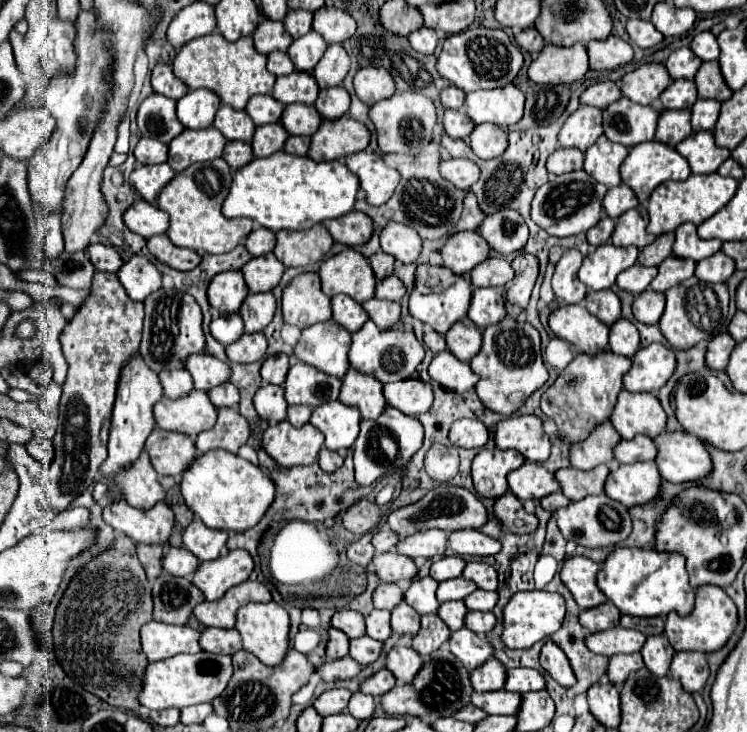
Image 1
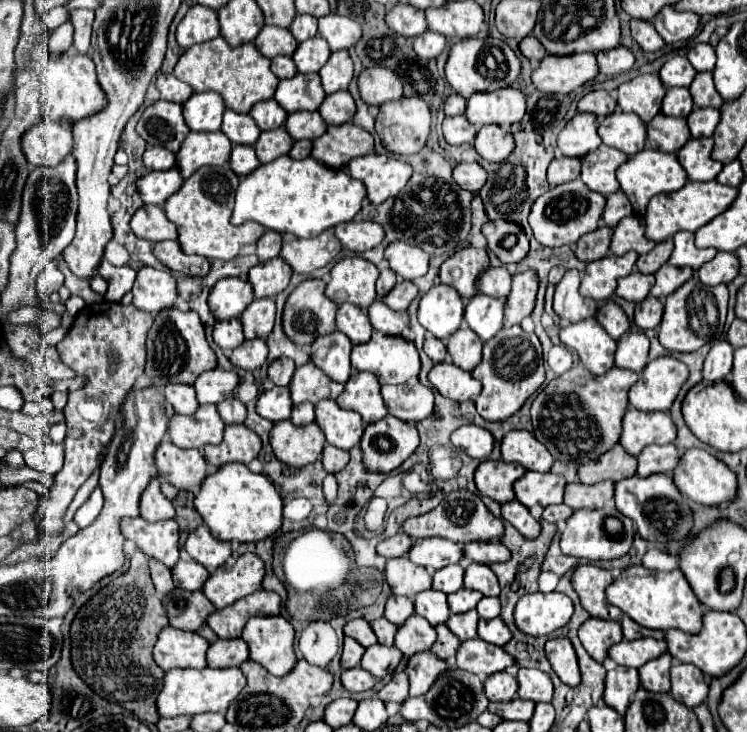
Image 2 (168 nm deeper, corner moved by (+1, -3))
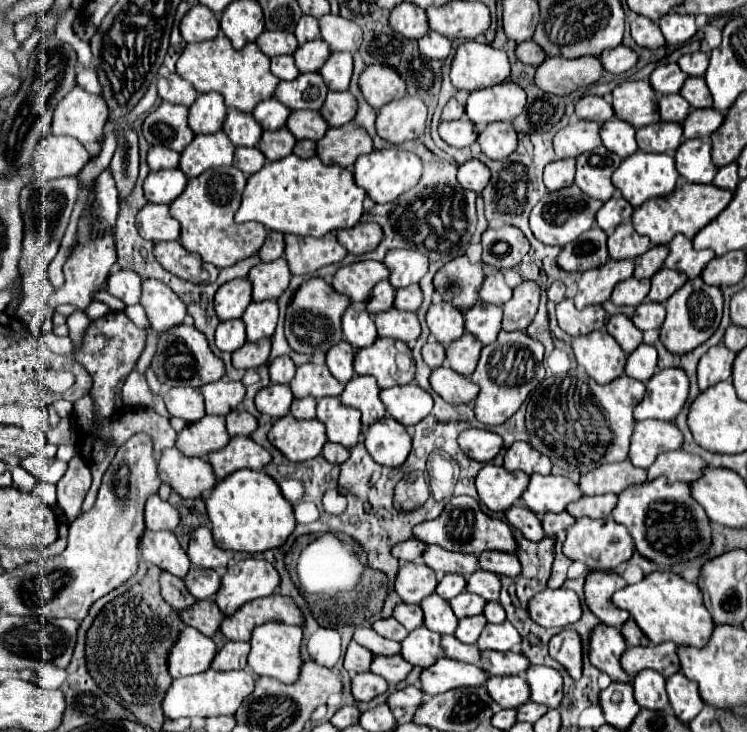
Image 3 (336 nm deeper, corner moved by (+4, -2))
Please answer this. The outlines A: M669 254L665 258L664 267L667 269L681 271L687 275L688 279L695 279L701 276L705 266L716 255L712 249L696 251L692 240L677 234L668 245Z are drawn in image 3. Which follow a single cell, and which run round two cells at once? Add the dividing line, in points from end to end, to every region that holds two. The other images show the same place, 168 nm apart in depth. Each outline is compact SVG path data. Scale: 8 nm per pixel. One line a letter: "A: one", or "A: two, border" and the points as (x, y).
A: one

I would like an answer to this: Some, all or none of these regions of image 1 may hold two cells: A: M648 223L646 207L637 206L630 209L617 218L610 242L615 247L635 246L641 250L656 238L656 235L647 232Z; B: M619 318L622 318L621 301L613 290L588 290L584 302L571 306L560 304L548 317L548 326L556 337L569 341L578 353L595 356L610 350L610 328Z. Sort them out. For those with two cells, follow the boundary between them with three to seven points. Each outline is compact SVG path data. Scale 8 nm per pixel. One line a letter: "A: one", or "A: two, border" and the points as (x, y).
A: one
B: two, border (584, 302), (583, 305), (609, 328)

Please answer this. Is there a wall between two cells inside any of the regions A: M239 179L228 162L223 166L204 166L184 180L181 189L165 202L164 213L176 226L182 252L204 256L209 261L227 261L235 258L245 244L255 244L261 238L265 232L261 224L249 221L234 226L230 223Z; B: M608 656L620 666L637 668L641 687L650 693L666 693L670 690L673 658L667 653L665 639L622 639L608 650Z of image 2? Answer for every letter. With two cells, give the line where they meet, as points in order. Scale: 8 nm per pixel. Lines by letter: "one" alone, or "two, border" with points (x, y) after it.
A: one
B: two, border (666, 653), (649, 659), (637, 669)

